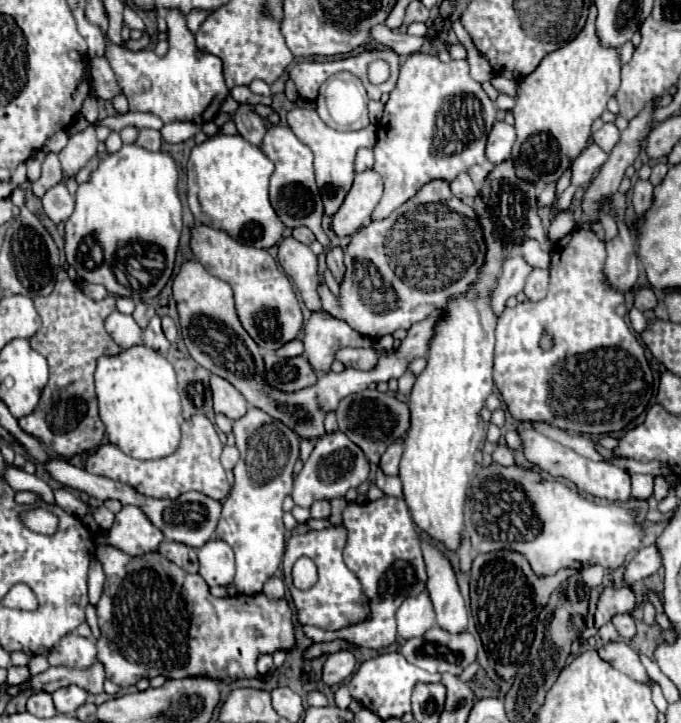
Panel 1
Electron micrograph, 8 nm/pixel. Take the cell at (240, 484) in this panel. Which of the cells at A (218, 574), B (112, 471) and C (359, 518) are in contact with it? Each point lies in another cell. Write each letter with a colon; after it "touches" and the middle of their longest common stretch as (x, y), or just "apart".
A: touches (233, 554)
B: touches (227, 494)
C: apart

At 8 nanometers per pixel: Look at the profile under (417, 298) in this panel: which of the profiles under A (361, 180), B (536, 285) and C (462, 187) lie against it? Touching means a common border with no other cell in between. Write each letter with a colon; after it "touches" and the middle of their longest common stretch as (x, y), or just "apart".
A: touches (360, 227)
B: apart
C: touches (457, 196)

